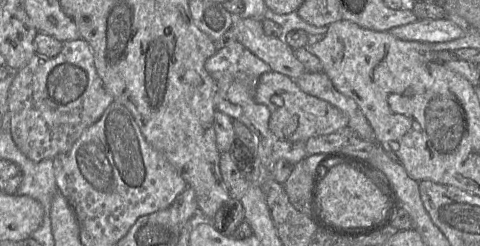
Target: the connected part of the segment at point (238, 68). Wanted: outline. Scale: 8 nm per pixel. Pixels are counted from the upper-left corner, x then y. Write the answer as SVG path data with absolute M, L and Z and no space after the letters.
M234 41L226 46L219 47L216 53L206 60L205 69L216 83L216 91L214 94L216 110L245 124L256 137L256 158L259 160L262 168L262 189L264 191L264 181L273 179L272 167L275 163L272 161L272 152L277 139L269 128L270 111L265 105L255 101L255 93L261 75L272 70L267 63L255 56L239 41Z

